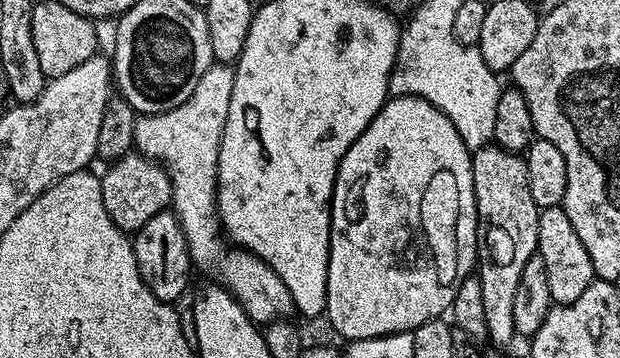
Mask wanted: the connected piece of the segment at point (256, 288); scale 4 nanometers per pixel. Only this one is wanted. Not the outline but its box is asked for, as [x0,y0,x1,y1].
[134,64,293,324]

